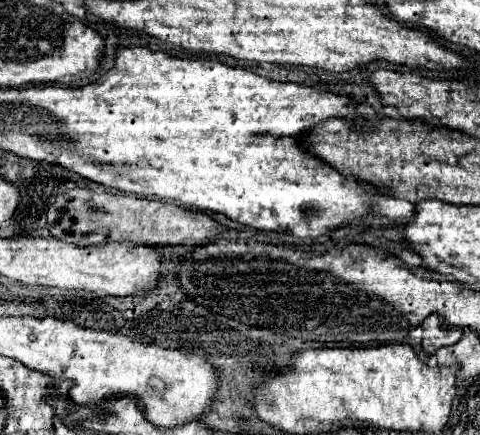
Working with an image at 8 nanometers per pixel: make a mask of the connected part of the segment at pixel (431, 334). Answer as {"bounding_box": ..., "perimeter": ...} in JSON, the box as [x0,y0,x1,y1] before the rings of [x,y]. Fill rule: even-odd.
{"bounding_box":[422,315,462,355],"perimeter":[[[430,315],[424,319],[424,323],[422,323],[422,329],[424,329],[422,349],[426,355],[432,355],[440,347],[454,345],[462,337],[460,329],[444,329],[442,325],[444,325],[444,319],[440,315]]]}

